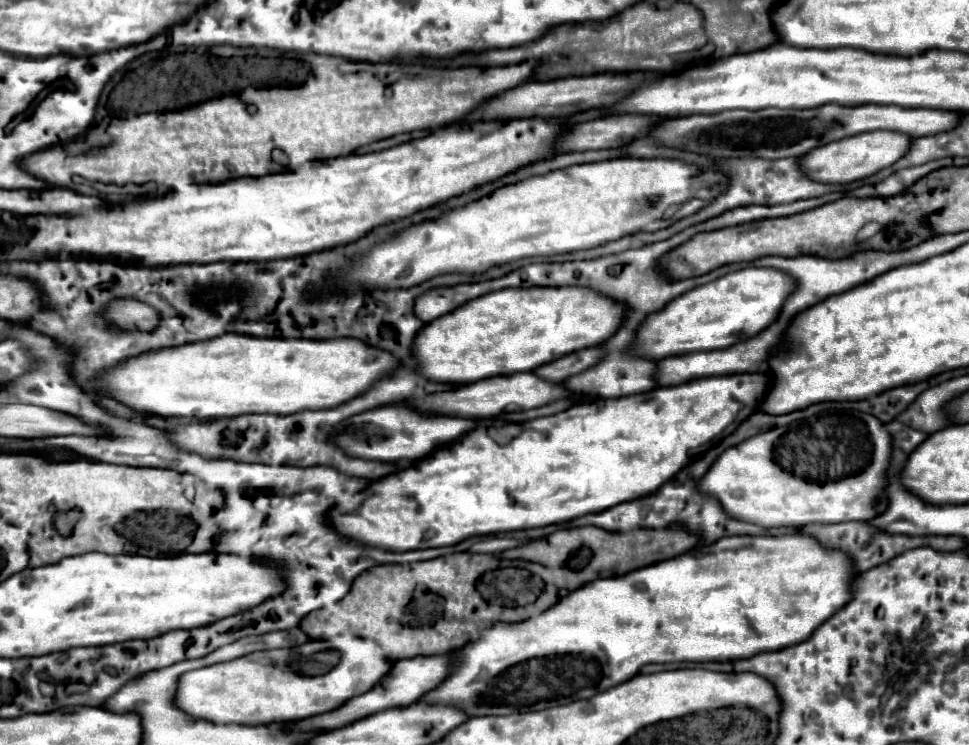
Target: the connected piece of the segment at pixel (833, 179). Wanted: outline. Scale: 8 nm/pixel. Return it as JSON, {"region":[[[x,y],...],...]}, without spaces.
{"region":[[[872,131],[848,137],[844,141],[832,141],[832,145],[822,145],[804,155],[804,173],[816,183],[850,183],[874,175],[876,171],[896,163],[910,147],[910,137],[894,131]]]}

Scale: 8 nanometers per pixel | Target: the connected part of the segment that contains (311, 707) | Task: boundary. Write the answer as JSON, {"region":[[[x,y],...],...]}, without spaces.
{"region":[[[338,635],[326,641],[308,641],[292,649],[272,649],[272,651],[254,651],[234,661],[224,661],[208,665],[196,671],[180,675],[174,705],[182,709],[192,719],[212,721],[216,725],[270,725],[270,723],[288,723],[320,715],[340,707],[346,699],[356,697],[372,689],[372,685],[390,671],[392,663],[380,653],[380,649],[352,635]]]}

